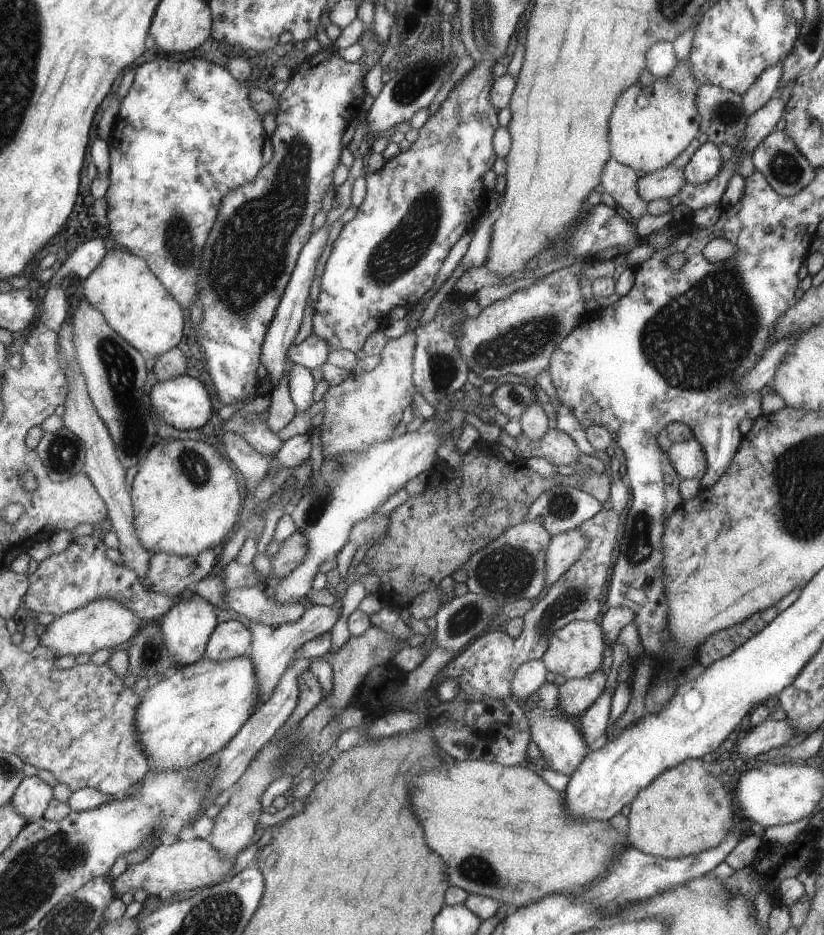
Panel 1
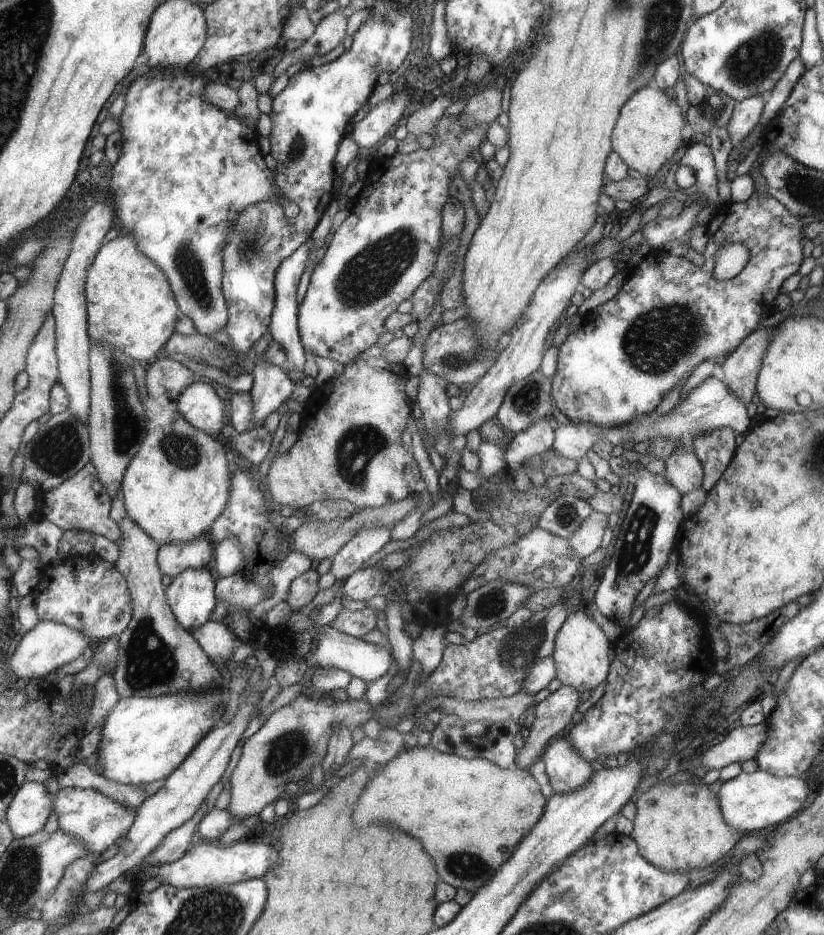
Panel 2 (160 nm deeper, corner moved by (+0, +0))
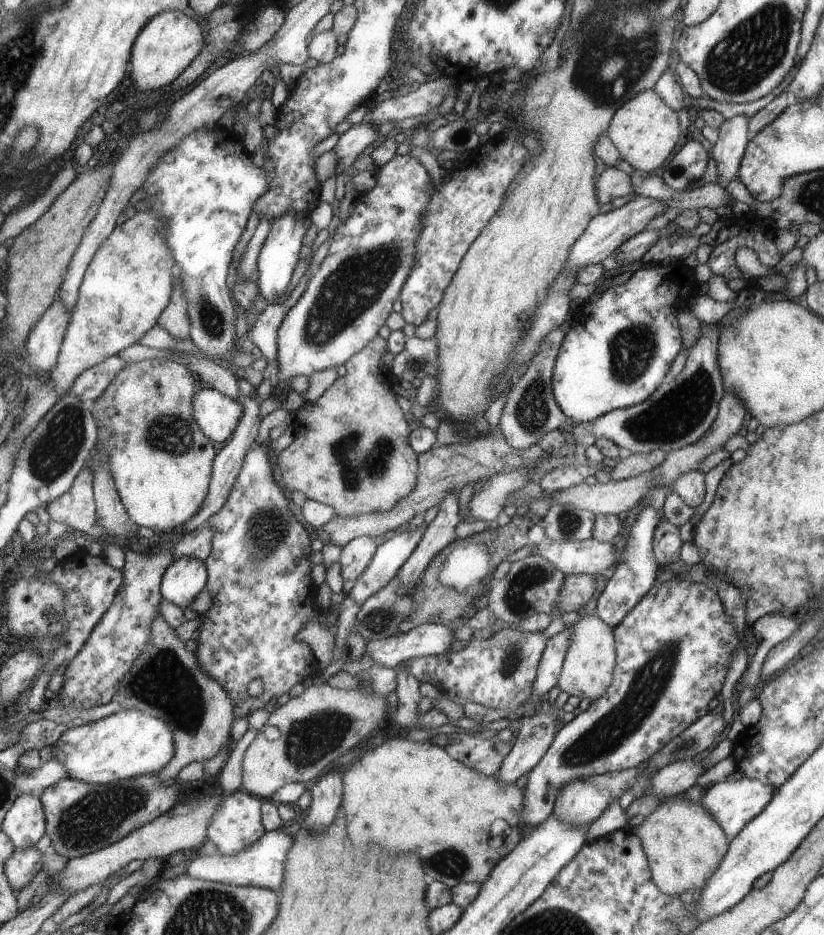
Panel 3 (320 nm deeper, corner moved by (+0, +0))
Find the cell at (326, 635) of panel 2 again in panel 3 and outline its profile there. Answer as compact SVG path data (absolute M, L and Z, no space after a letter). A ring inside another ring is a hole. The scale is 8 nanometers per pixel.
M426 623L413 628L407 633L396 633L387 639L374 639L366 644L365 654L372 656L378 666L395 669L401 662L414 657L425 657L428 655L448 654L454 644L454 631L448 625L440 623Z

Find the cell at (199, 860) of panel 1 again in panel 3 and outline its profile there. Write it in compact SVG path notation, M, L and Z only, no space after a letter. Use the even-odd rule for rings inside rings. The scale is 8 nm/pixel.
M281 830L267 831L258 842L251 844L247 849L232 857L215 853L191 858L186 864L187 873L197 879L218 881L236 886L264 887L278 893L283 884L282 880L284 880L287 854L294 842L295 838L291 834L286 834Z

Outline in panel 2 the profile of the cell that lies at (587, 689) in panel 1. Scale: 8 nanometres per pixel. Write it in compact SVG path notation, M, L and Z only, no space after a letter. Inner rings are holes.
M562 685L554 693L550 693L545 700L534 706L533 711L535 712L535 719L531 727L525 730L525 743L516 751L514 767L526 771L532 764L540 760L541 756L544 754L545 748L550 742L556 739L556 736L560 734L560 730L564 730L566 724L577 714L576 708L581 704L579 697L580 692L575 688Z

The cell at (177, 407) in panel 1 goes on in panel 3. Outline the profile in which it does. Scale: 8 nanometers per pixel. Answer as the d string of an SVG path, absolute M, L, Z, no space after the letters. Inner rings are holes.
M201 389L194 398L194 417L212 442L225 444L234 436L243 416L243 403L218 389Z

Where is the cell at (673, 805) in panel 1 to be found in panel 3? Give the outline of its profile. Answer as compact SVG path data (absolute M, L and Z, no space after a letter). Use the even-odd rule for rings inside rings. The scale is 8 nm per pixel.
M684 795L661 801L657 810L647 816L640 827L630 828L642 839L643 849L650 859L651 874L665 895L680 896L686 890L692 890L692 892L696 888L702 890L707 885L707 880L719 868L720 862L730 848L730 839L723 827L716 822L716 818L700 802L693 804Z

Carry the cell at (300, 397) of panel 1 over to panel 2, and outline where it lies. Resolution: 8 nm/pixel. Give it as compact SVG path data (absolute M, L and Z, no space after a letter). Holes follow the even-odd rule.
M304 242L302 246L299 246L294 253L287 256L286 260L282 262L282 266L280 266L275 278L275 308L271 318L270 329L268 330L271 334L271 338L284 349L284 352L286 353L284 368L288 369L287 375L295 382L295 384L297 384L297 380L301 380L306 377L306 375L302 373L302 370L304 370L304 363L309 358L307 356L307 352L302 346L299 335L297 325L297 307L299 305L298 294L296 293L296 290L298 290L300 276L302 276L304 268L306 268L305 265L308 253L309 245Z

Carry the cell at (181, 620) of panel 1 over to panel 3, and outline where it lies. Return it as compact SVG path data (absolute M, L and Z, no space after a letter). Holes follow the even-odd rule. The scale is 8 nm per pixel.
M192 557L174 559L161 578L161 596L184 610L206 590L208 578L205 561Z

